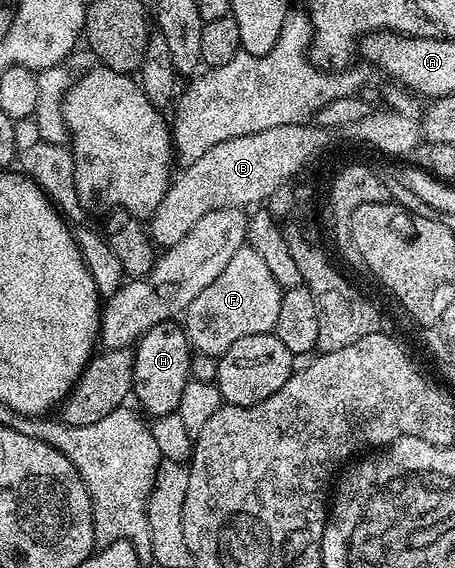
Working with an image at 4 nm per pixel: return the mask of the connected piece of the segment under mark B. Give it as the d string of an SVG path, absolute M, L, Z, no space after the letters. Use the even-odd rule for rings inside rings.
M294 122L281 128L265 128L265 132L253 132L249 136L237 136L233 140L225 140L221 144L213 144L209 152L197 156L197 160L186 163L183 171L176 173L170 179L170 186L160 202L160 206L149 218L149 237L156 247L166 248L177 244L201 216L207 212L220 210L221 208L248 208L256 204L263 204L275 194L279 188L290 183L295 173L306 162L311 162L327 146L328 131L318 124L300 124Z

